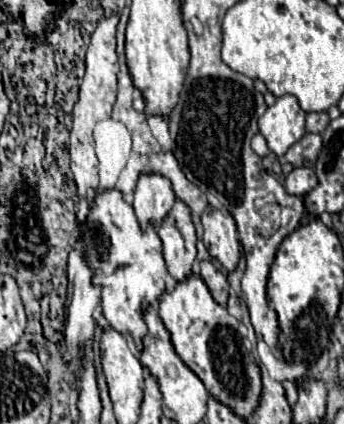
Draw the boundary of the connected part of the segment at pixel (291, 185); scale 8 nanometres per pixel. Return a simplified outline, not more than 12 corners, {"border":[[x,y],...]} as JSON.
{"border":[[295,167],[285,181],[285,191],[305,197],[315,185],[313,169]]}

